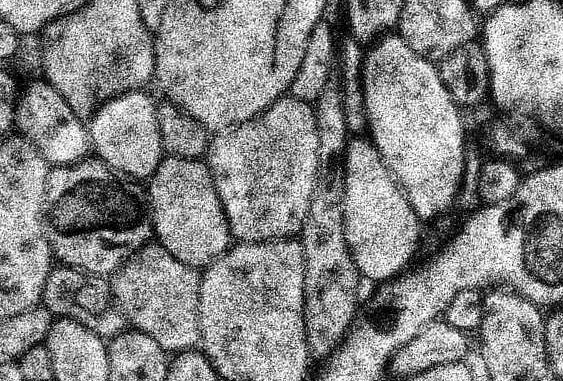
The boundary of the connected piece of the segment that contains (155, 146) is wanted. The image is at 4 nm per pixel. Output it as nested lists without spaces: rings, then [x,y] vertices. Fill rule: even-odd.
[[[144,90],[127,92],[108,100],[90,120],[95,155],[121,177],[133,176],[143,182],[151,181],[166,158],[162,146],[162,130],[158,126],[160,110],[157,101],[152,101],[148,94]]]

